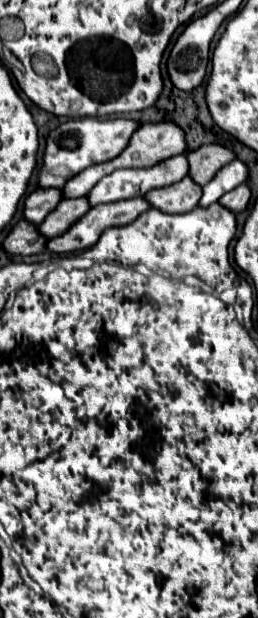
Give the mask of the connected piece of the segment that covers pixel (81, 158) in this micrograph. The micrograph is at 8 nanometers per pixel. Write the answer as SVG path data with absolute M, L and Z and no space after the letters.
M75 118L67 120L59 128L55 128L47 138L47 148L43 156L43 168L39 172L39 186L41 188L63 188L69 178L79 174L81 170L107 162L117 158L125 146L129 144L129 138L139 128L139 122L129 118Z

